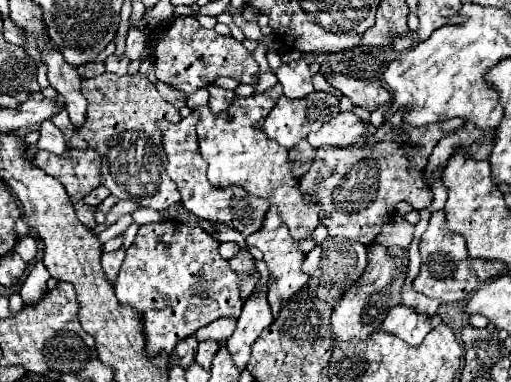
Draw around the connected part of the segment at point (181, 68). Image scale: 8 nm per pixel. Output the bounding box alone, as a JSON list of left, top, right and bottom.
[153,16,259,94]

